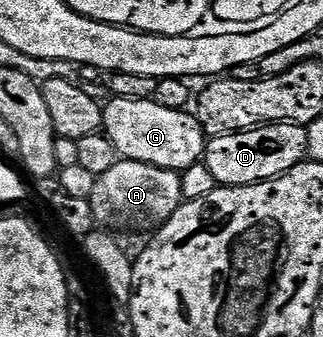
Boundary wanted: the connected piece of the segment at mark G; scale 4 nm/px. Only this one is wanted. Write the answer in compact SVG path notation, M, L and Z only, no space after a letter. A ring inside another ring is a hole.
M114 97L110 102L105 102L102 110L102 129L106 138L116 147L119 158L136 163L148 163L152 167L161 169L172 169L181 171L199 164L203 160L206 152L206 142L208 140L202 131L201 125L193 116L189 117L189 112L181 109L169 109L160 107L152 99L135 99L132 97Z

